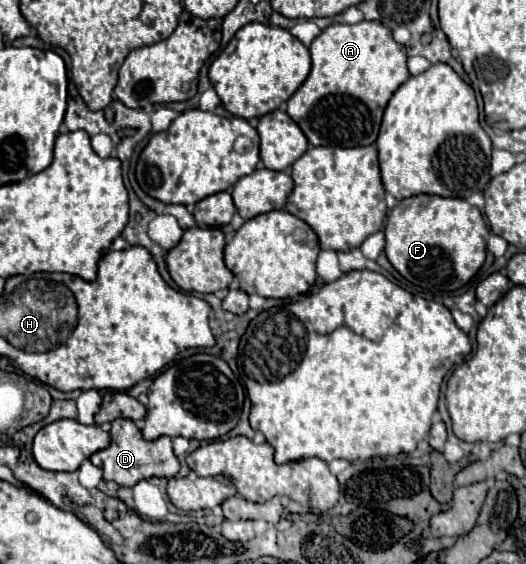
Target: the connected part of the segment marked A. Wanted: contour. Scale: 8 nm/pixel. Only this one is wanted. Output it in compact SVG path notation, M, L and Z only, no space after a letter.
M360 21L356 25L336 23L312 41L310 57L312 71L288 99L286 113L298 123L312 145L374 145L388 99L410 77L404 45L396 43L392 31L376 21Z

